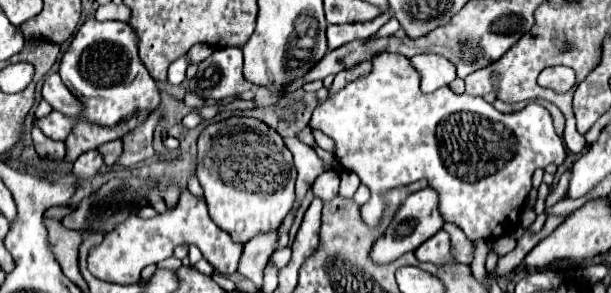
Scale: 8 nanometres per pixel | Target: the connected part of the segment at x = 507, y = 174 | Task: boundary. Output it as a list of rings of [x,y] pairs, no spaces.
[[[380,54],[374,62],[372,62],[372,72],[368,76],[362,76],[354,82],[350,82],[346,88],[342,88],[336,96],[324,100],[322,104],[316,106],[314,114],[312,114],[312,120],[310,120],[310,128],[318,128],[322,130],[324,134],[328,134],[334,142],[336,142],[336,158],[338,162],[356,172],[362,180],[362,184],[366,184],[370,188],[371,197],[364,206],[361,206],[360,212],[364,222],[371,226],[376,227],[379,225],[382,214],[386,210],[386,200],[384,200],[384,192],[392,190],[392,188],[400,188],[400,186],[408,186],[420,178],[426,178],[430,188],[434,188],[440,196],[440,212],[444,216],[446,222],[454,222],[456,226],[460,226],[464,230],[464,234],[470,238],[470,240],[490,240],[490,238],[498,238],[502,236],[506,230],[514,230],[520,222],[520,210],[522,210],[522,204],[526,202],[528,198],[528,192],[532,188],[532,174],[536,168],[544,168],[552,162],[558,164],[558,158],[566,158],[566,150],[564,150],[564,144],[562,144],[562,138],[554,132],[554,126],[552,126],[552,118],[550,118],[550,112],[540,106],[540,104],[528,104],[524,110],[520,112],[510,112],[510,114],[502,114],[498,112],[492,104],[488,104],[484,98],[478,98],[478,96],[470,96],[470,94],[454,94],[450,88],[438,88],[434,90],[432,94],[424,94],[420,90],[420,76],[418,72],[410,66],[410,60],[400,56],[400,54]]]

